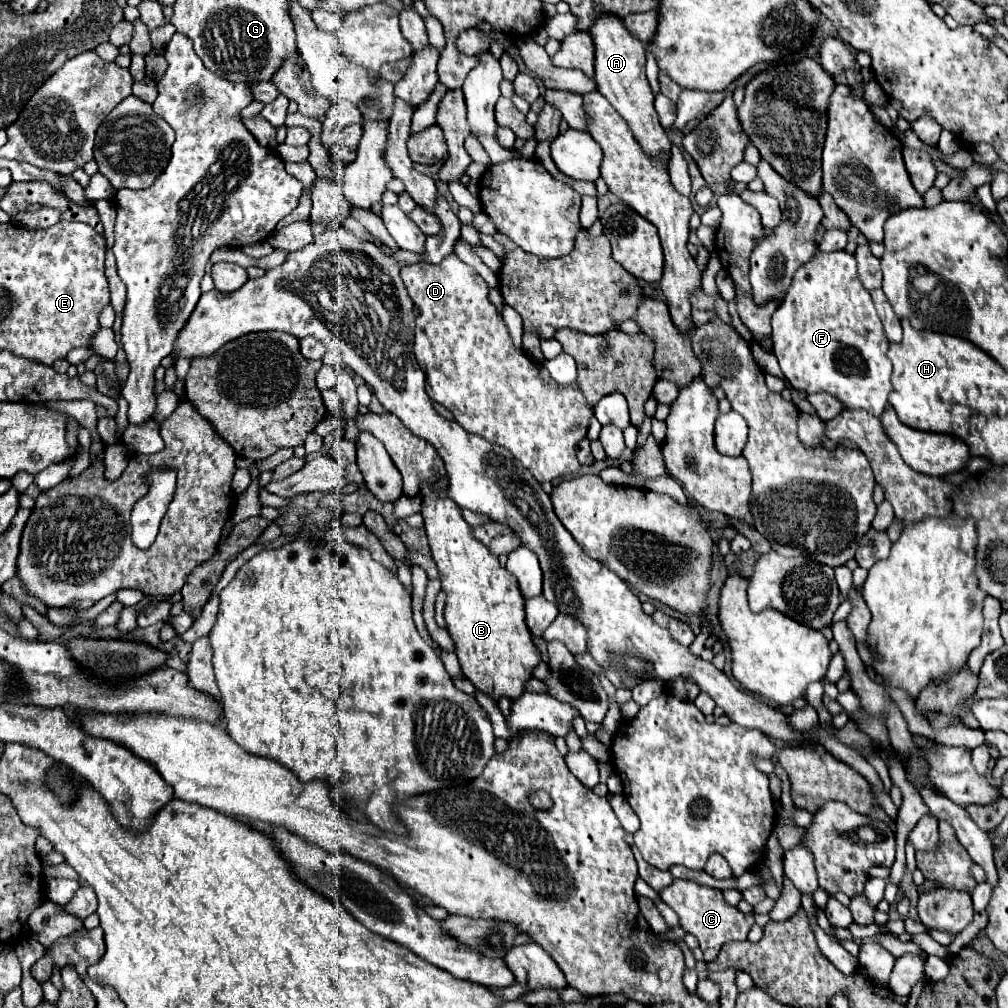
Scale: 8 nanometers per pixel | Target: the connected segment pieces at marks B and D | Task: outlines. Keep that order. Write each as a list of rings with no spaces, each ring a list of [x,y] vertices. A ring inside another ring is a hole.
[[[424,484],[422,494],[424,528],[440,572],[442,590],[446,592],[446,630],[454,640],[462,672],[476,690],[488,694],[494,702],[502,696],[514,702],[524,694],[532,670],[542,660],[524,622],[524,596],[518,590],[518,582],[500,566],[498,558],[472,536],[460,508],[446,498],[444,490],[432,492],[432,484]]]
[[[448,254],[440,264],[418,262],[404,266],[400,276],[410,298],[420,308],[414,330],[414,356],[426,376],[428,396],[448,408],[466,432],[480,434],[510,450],[538,482],[576,474],[580,470],[576,444],[586,436],[590,416],[594,414],[594,406],[584,398],[578,384],[556,384],[542,364],[532,362],[522,350],[514,348],[502,316],[496,314],[496,308],[488,300],[488,284],[456,254]]]

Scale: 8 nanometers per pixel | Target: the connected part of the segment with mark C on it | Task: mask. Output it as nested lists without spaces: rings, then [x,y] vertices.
[[[674,880],[668,888],[660,892],[660,898],[680,916],[680,926],[698,938],[700,950],[704,954],[704,962],[712,962],[726,942],[746,940],[754,924],[754,914],[742,914],[736,906],[724,902],[720,890],[692,880]]]

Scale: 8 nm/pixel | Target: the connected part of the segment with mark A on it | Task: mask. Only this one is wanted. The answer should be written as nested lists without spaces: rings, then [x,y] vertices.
[[[610,14],[598,16],[590,34],[596,46],[596,74],[594,74],[596,90],[604,94],[604,98],[614,106],[614,110],[626,120],[640,148],[648,156],[658,158],[660,154],[670,154],[672,144],[658,122],[658,116],[654,110],[654,94],[650,90],[646,72],[644,72],[644,66],[646,66],[644,44],[630,36],[630,32],[624,28],[624,22],[620,18]]]

